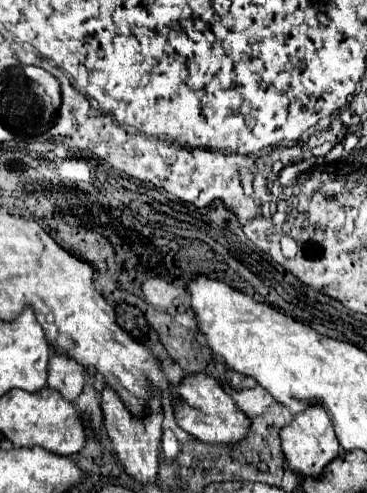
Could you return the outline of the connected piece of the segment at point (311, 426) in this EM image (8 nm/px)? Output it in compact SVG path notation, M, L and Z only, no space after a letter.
M312 405L306 411L294 415L294 419L280 429L280 439L282 439L282 451L294 473L320 477L322 469L334 457L340 455L340 445L338 445L338 439L334 437L334 427L330 425L330 417L320 405Z

